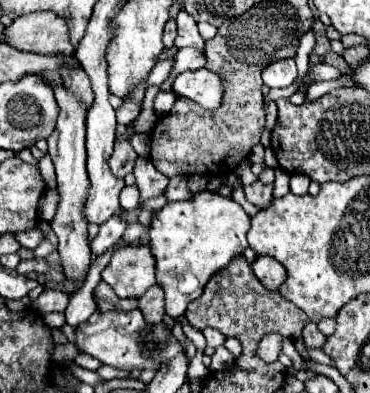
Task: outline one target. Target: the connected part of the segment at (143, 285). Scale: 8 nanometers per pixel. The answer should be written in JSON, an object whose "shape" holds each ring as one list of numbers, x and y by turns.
{"shape":[[124,246,114,252,110,264,104,268,104,282,114,290,118,298,140,298,156,282,154,260,148,254,148,246]]}

